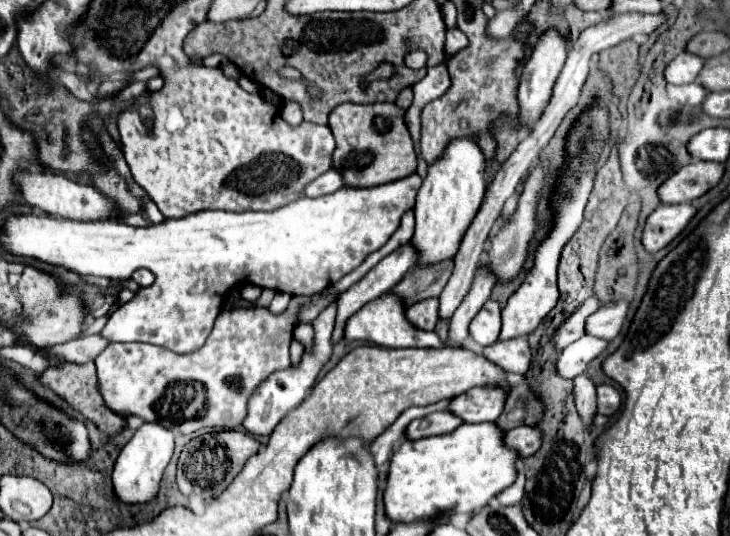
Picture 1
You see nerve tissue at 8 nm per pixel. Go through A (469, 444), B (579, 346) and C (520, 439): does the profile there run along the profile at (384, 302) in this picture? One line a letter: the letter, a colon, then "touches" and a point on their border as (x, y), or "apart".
A: apart
B: apart
C: apart

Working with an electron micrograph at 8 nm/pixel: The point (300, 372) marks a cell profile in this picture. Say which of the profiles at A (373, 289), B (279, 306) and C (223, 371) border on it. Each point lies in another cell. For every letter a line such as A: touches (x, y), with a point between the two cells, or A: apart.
A: touches (334, 323)
B: apart
C: touches (259, 386)

